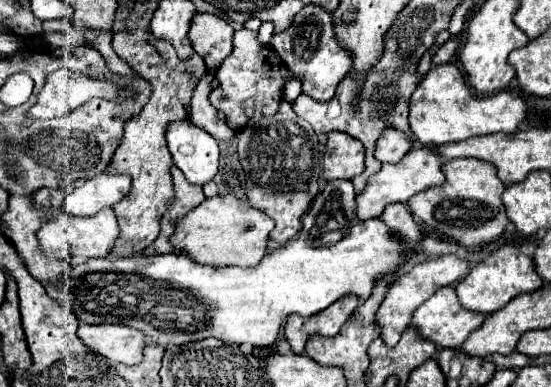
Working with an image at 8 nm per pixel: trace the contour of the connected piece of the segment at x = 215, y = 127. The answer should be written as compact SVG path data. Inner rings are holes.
M204 74L204 78L200 78L200 82L196 84L196 90L194 90L194 96L192 96L192 102L190 102L190 120L200 126L202 130L206 130L208 134L212 134L216 140L224 140L224 142L230 142L234 138L234 130L224 122L220 120L216 114L218 110L210 104L210 92L212 92L212 74Z

